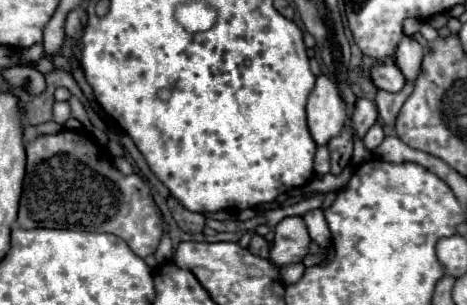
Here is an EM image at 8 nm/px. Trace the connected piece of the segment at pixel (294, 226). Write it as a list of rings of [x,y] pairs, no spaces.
[[[285,217],[275,227],[275,239],[269,251],[269,261],[277,267],[287,267],[293,263],[301,263],[309,253],[311,237],[301,217]]]

